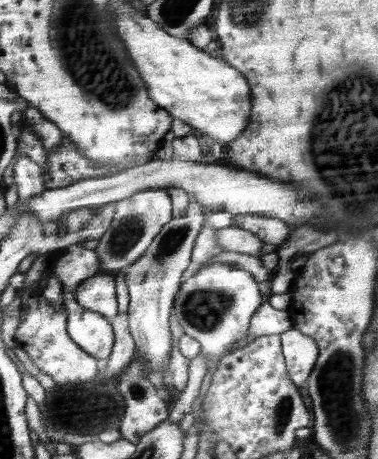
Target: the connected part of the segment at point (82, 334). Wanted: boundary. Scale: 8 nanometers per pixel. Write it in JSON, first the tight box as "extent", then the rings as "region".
{"extent":[65,293,117,363],"region":[[[65,293],[65,298],[72,339],[106,363],[114,352],[117,340],[113,322],[103,313],[80,304],[76,294]]]}

